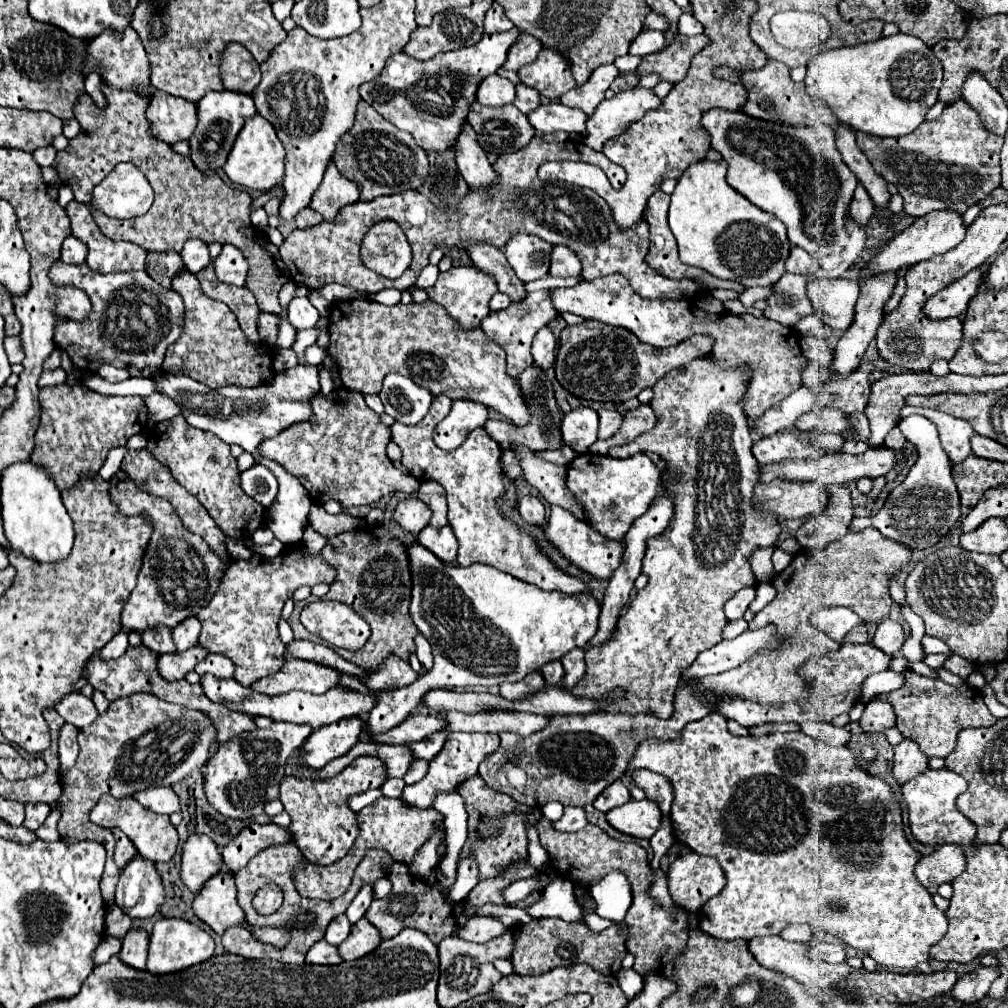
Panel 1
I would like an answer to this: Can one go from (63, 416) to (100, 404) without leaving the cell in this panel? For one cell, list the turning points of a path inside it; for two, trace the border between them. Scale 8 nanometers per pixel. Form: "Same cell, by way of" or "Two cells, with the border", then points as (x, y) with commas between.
Same cell, by way of (74, 416)

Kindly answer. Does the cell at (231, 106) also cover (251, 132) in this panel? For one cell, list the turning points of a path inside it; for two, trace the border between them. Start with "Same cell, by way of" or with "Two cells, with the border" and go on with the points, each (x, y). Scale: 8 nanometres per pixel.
Two cells, with the border (222, 168), (246, 119), (252, 118), (257, 114)

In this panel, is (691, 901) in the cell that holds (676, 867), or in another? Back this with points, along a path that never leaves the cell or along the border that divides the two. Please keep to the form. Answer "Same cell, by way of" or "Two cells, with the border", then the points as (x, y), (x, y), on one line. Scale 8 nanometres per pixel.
Same cell, by way of (675, 893)

